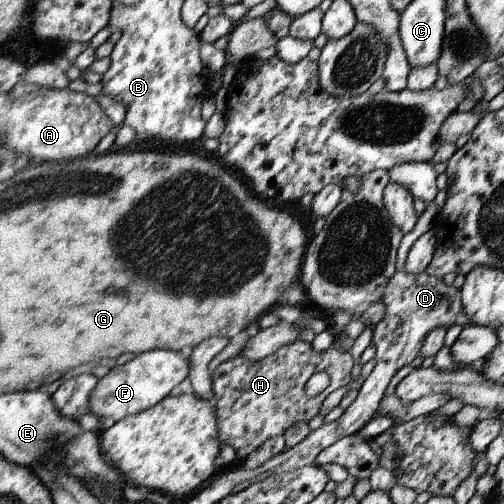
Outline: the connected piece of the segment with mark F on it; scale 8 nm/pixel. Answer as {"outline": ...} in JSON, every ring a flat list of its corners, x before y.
{"outline":[[169,349,144,352,134,360,110,369,110,373,99,380,89,401,90,413,99,416,102,425,106,418,114,418,116,422,126,416,145,412,157,406,165,397,176,393,178,387,187,382,190,368,186,352]]}

